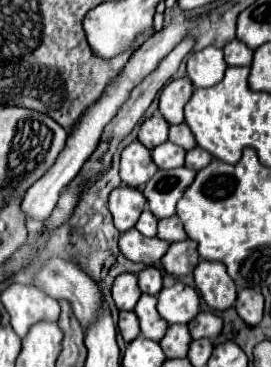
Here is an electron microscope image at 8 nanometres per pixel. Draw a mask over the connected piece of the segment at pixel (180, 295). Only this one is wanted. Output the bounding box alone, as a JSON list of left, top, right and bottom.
[158,283,200,323]

